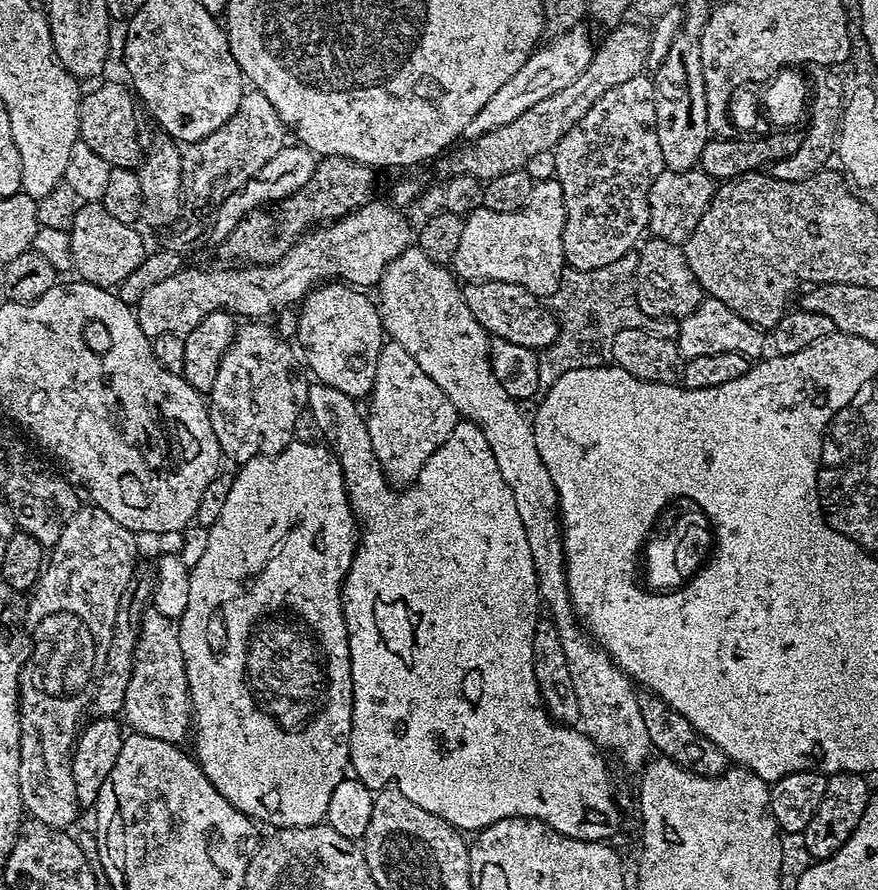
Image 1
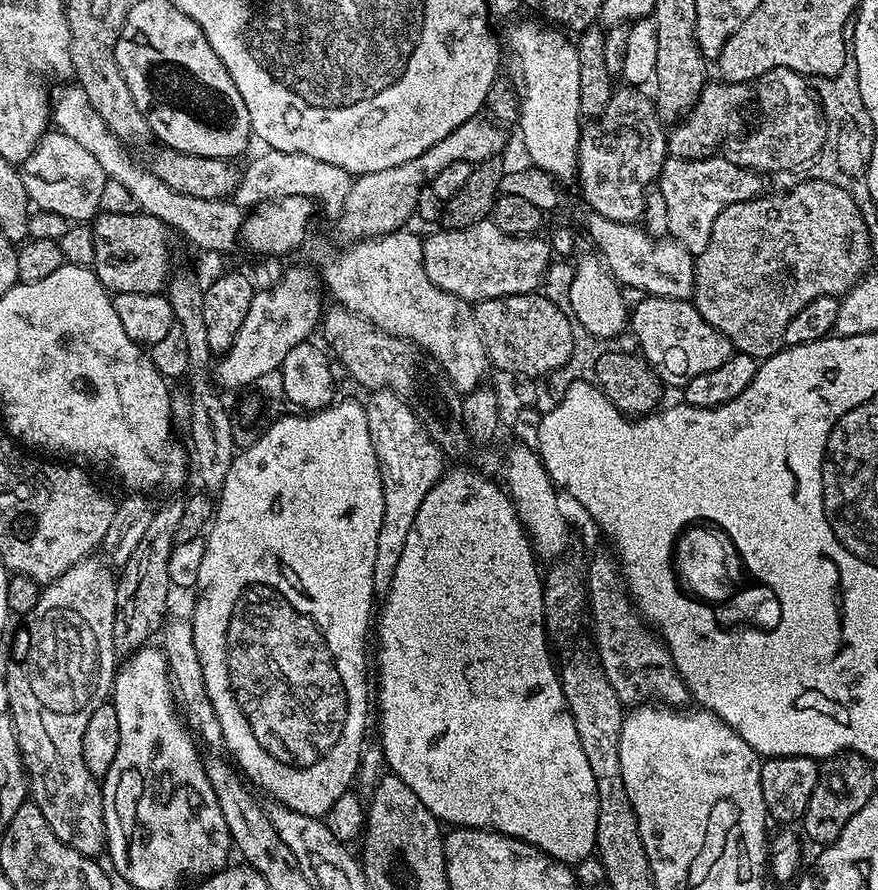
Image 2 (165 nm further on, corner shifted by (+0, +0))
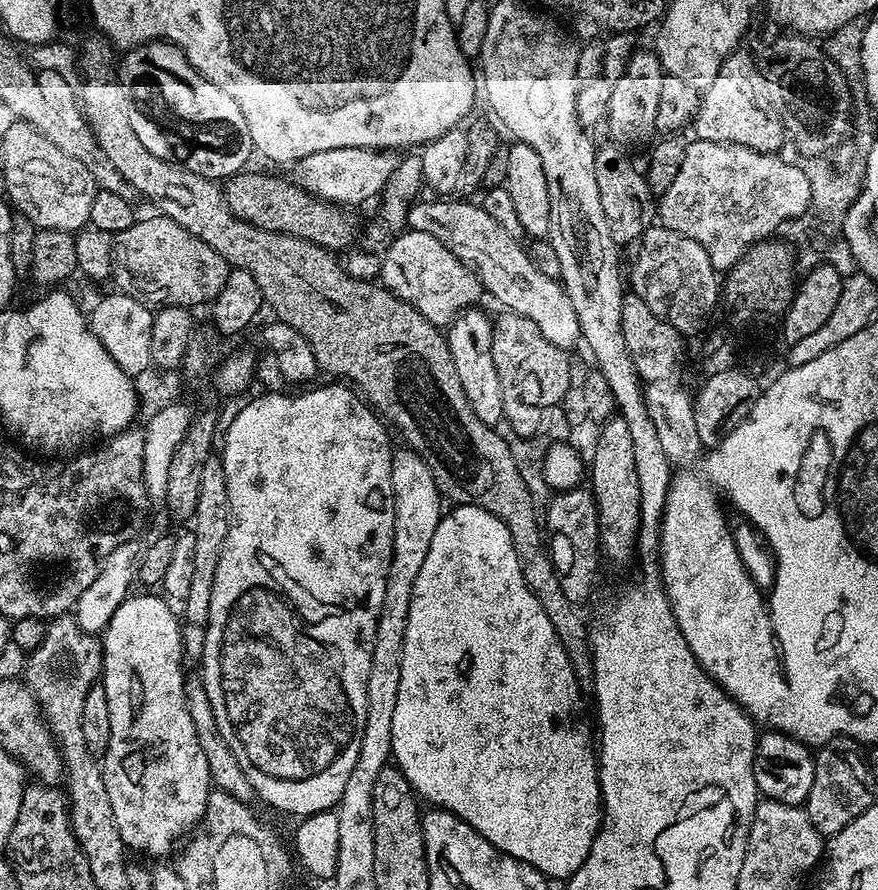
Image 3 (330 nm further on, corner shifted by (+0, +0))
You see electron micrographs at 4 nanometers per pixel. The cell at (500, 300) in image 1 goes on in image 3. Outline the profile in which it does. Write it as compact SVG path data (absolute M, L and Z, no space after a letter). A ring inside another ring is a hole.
M507 310L499 313L500 317L492 320L492 353L494 354L494 370L498 370L498 383L502 386L502 410L504 411L504 419L510 422L510 426L516 431L517 435L532 438L537 435L536 431L541 430L547 417L547 408L554 407L561 403L562 398L568 392L568 387L572 384L572 368L568 365L569 353L565 349L554 346L554 342L546 342L546 337L542 334L542 330L538 330L538 326L534 326L534 322L530 322L530 318L522 318L522 314L517 312L509 312Z

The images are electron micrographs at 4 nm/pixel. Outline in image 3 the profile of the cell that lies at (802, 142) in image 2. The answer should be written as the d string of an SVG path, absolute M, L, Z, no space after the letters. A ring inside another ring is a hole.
M737 50L731 52L722 62L722 66L718 70L718 74L714 78L714 82L706 85L700 92L700 105L696 111L696 116L692 119L690 125L691 131L694 133L695 139L705 140L706 142L718 142L719 144L741 144L750 150L758 150L759 152L770 152L773 154L781 151L780 147L786 144L784 128L780 124L779 118L774 115L759 99L751 100L748 97L748 75L757 71L758 65L751 51Z

